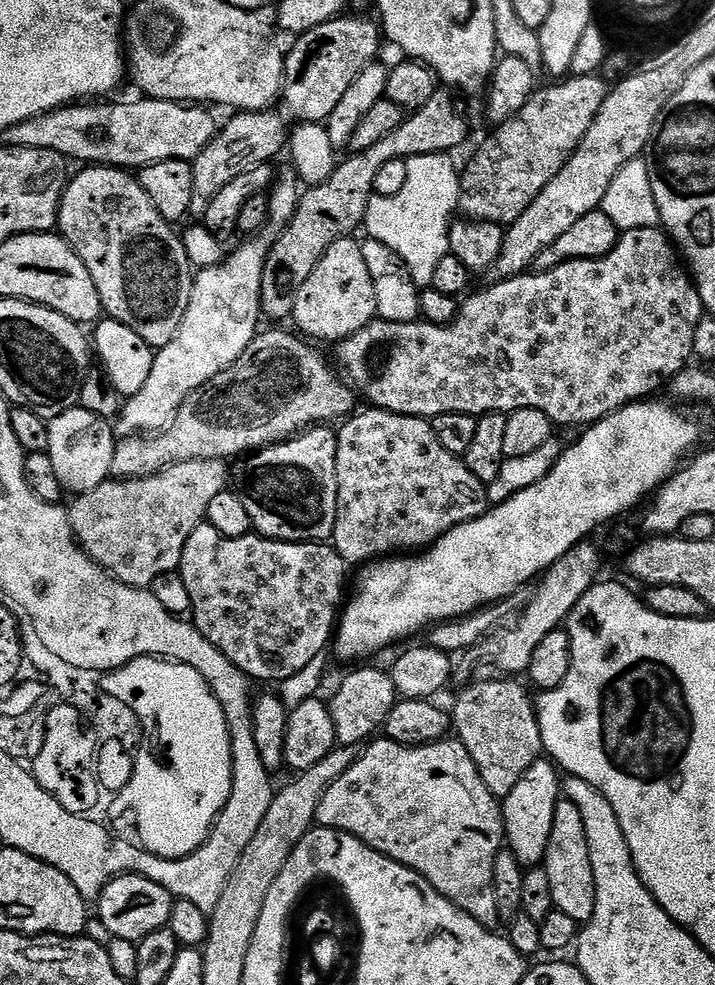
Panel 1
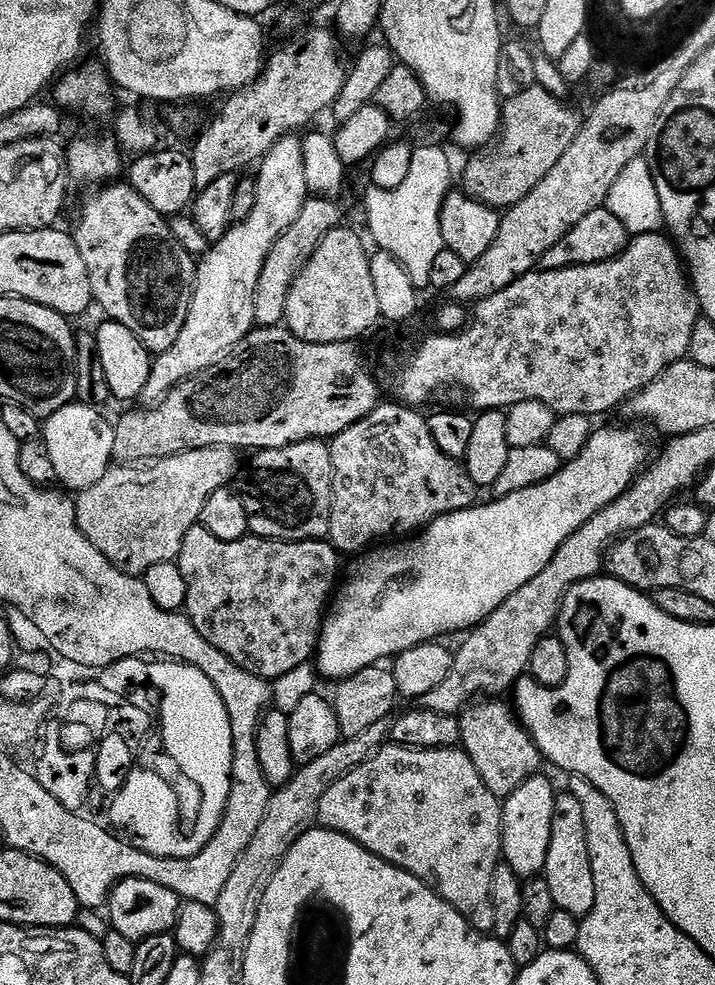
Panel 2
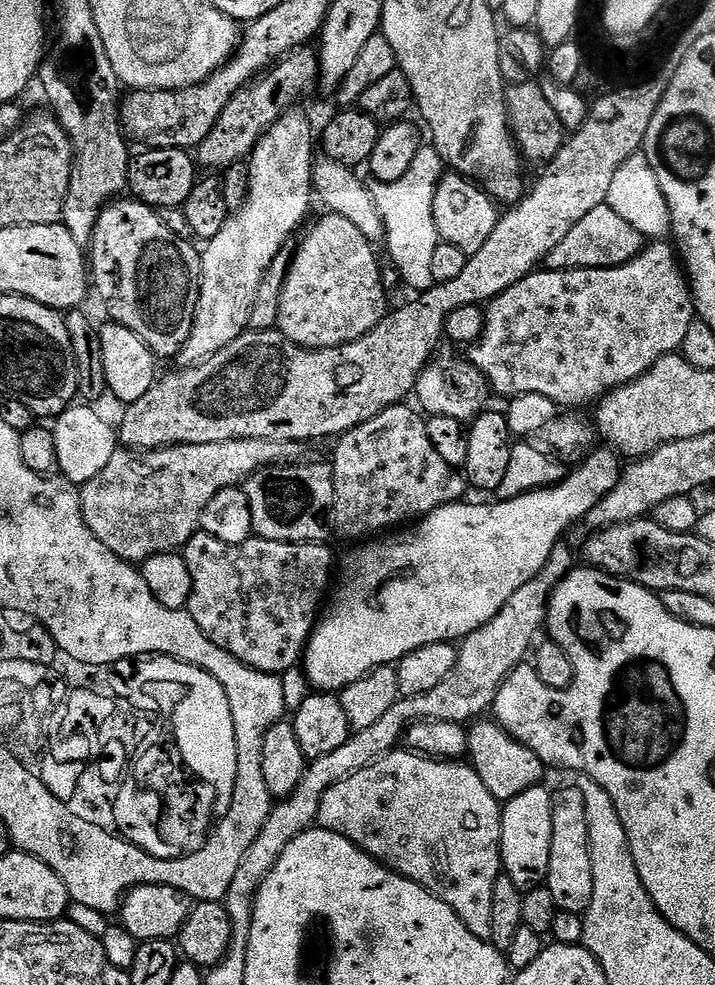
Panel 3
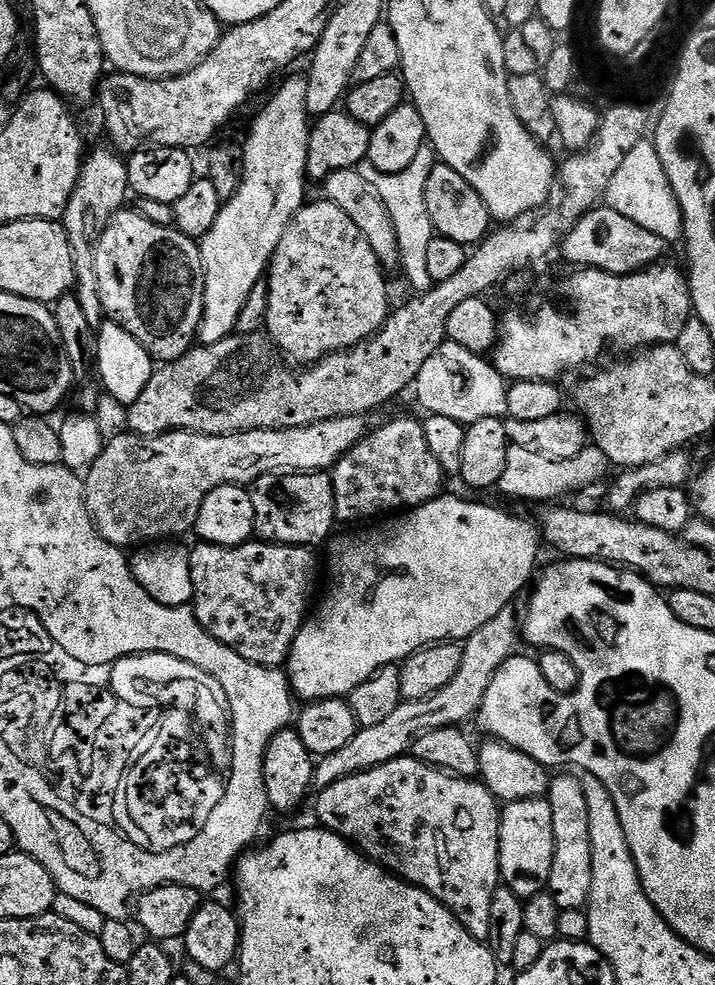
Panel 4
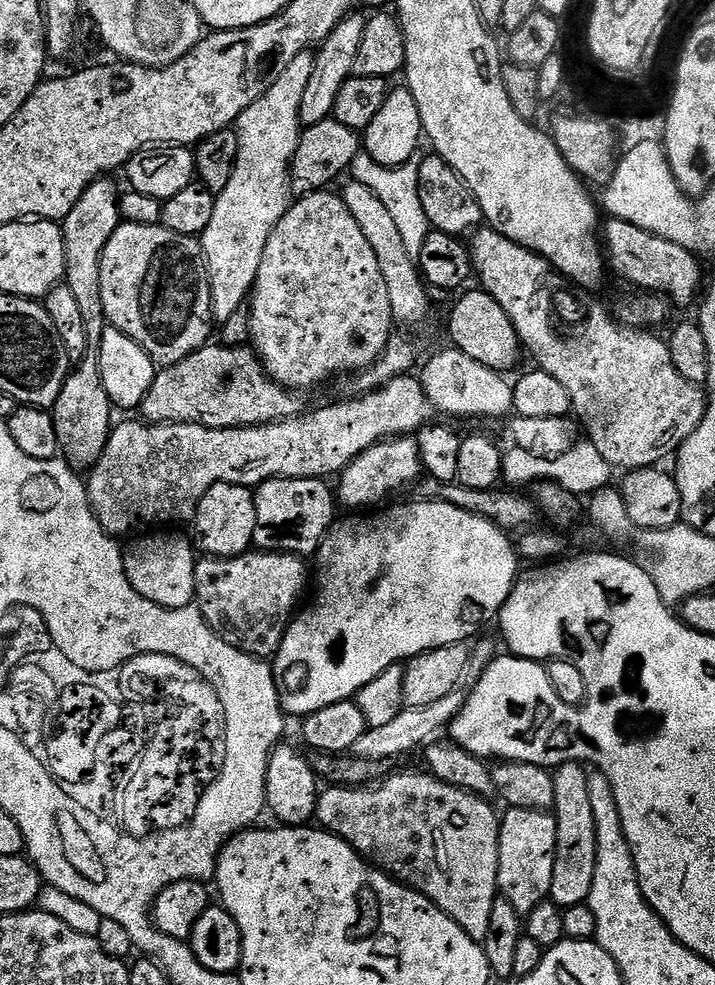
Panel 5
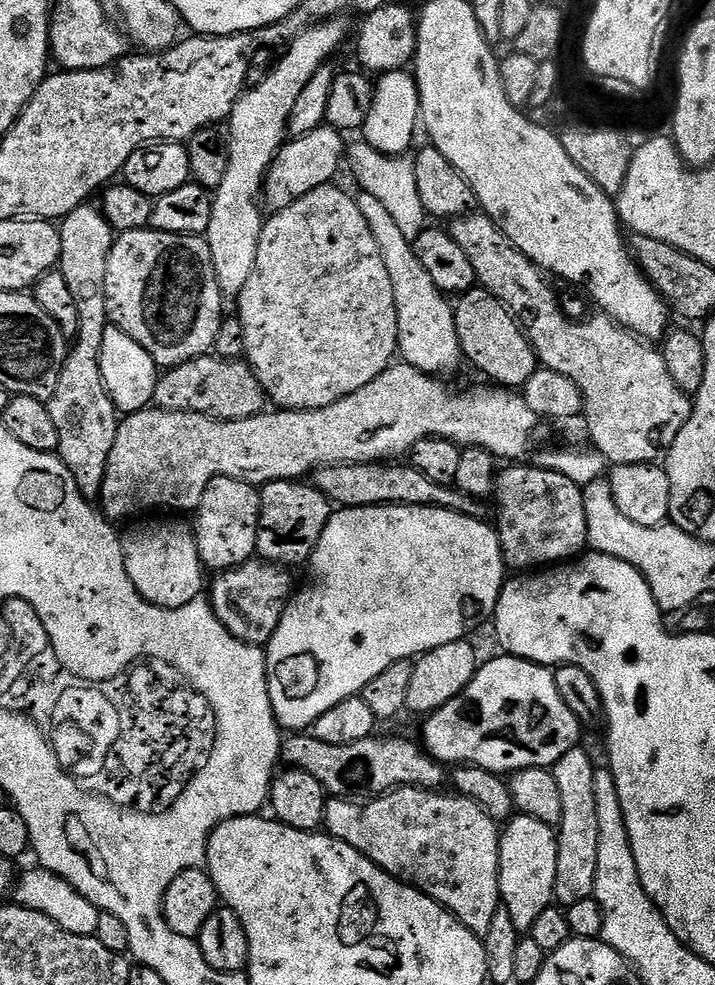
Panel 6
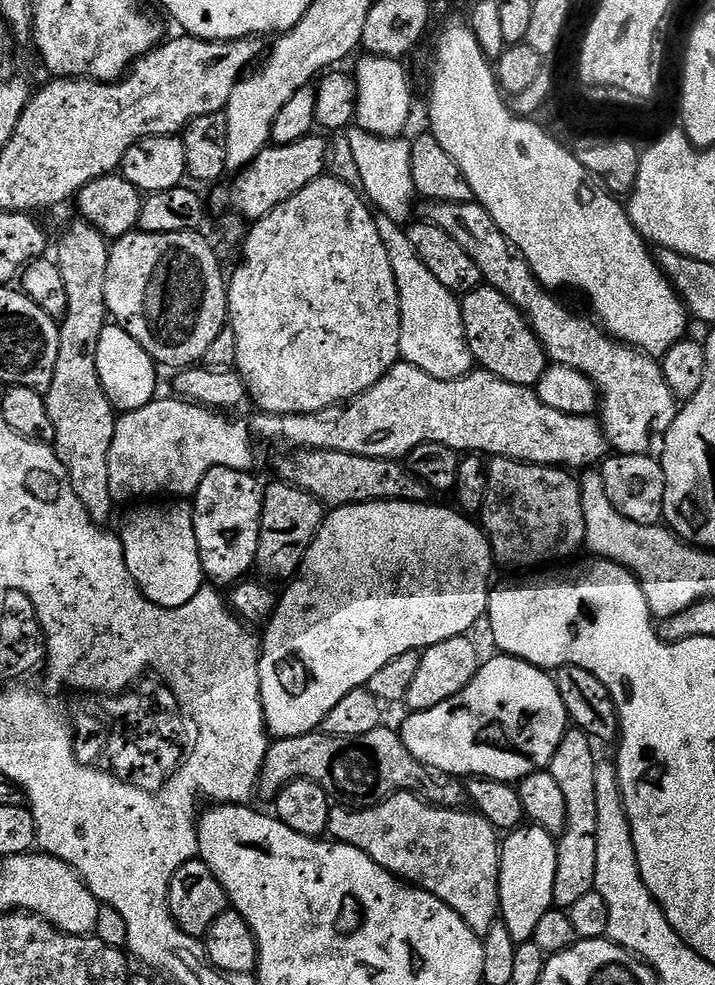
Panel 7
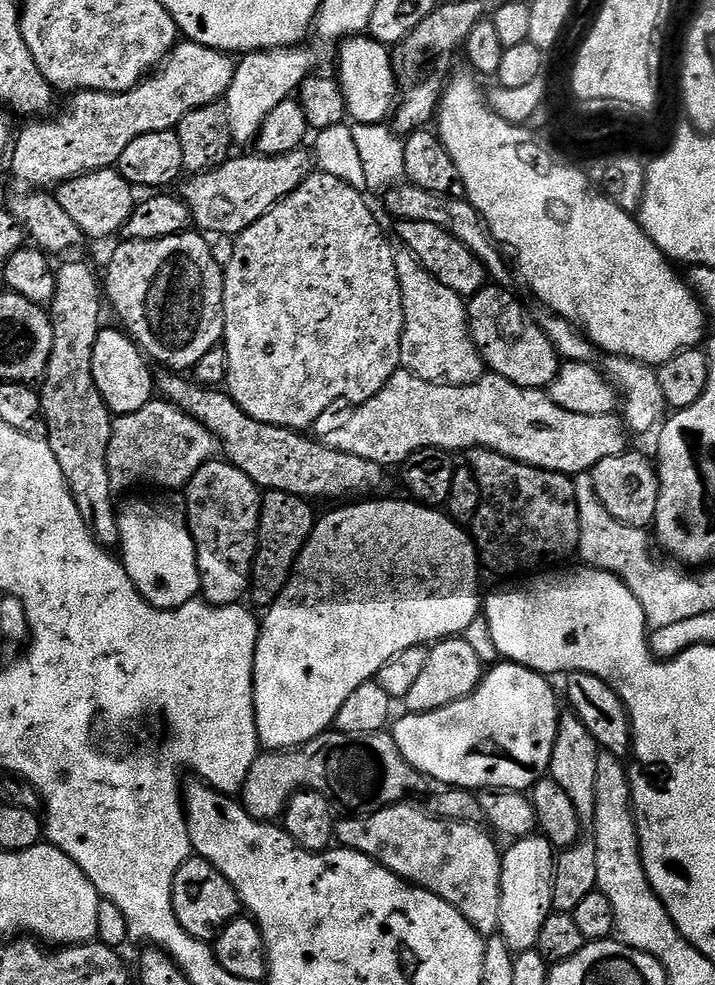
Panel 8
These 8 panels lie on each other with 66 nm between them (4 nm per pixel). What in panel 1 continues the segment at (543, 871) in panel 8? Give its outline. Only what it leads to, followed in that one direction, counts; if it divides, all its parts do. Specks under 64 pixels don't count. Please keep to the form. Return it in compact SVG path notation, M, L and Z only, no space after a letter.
M548 758L536 760L534 766L530 766L530 770L522 774L518 786L514 786L514 790L503 797L506 848L526 870L543 865L546 846L550 846L550 830L554 827L554 806L561 798L562 776L557 765Z

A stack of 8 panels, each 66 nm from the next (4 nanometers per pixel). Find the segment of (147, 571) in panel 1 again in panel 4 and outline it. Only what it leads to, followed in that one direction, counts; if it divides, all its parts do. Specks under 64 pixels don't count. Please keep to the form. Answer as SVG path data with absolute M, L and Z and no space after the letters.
M347 416L314 422L301 428L282 430L250 430L225 436L207 436L197 432L167 432L161 436L138 436L127 430L103 445L100 456L83 477L84 497L97 530L116 548L135 550L153 542L184 538L193 531L198 510L210 490L223 484L251 486L258 478L289 472L328 472L336 467L366 434L365 417Z

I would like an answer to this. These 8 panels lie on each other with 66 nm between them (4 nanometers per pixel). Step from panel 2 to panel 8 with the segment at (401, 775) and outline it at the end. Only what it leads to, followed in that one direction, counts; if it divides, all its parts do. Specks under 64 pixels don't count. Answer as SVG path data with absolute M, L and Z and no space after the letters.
M392 804L367 814L348 814L334 824L339 847L366 854L395 876L450 902L482 937L497 935L502 914L501 849L483 827L428 816L414 804Z

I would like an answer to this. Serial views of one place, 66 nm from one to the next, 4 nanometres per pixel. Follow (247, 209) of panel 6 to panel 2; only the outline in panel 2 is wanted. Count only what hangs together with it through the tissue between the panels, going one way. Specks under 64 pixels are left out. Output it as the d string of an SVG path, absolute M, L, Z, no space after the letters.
M299 135L283 136L270 149L258 165L260 173L254 176L258 190L258 202L254 210L250 210L250 218L233 223L222 239L211 245L202 257L202 263L196 270L196 289L190 302L190 314L186 314L186 326L182 334L178 334L178 342L170 346L170 350L159 353L153 359L150 378L142 390L140 400L151 406L166 398L170 389L175 388L183 380L197 376L202 370L214 366L223 356L237 348L257 327L254 318L254 290L258 290L258 278L262 275L262 266L266 266L266 254L274 250L274 242L286 230L298 214L302 214L302 206L310 198L306 186L306 166L304 165L304 141Z

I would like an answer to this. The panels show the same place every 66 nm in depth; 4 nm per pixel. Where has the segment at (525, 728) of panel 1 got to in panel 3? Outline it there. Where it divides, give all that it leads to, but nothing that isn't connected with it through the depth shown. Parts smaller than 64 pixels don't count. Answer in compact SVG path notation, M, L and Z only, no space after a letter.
M480 718L468 728L468 755L472 769L482 778L486 790L494 794L494 798L501 802L507 802L518 798L526 790L537 787L546 771L543 760L534 754L522 742L518 742L504 729L501 724L492 718Z

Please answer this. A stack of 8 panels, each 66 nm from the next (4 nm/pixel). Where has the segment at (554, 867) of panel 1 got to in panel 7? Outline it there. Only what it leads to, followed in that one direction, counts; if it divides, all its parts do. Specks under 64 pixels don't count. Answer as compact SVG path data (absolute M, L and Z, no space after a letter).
M579 730L564 733L558 750L554 750L554 758L548 763L546 771L558 782L563 796L566 798L566 826L558 837L556 853L558 854L558 870L554 874L554 905L557 909L567 910L579 902L585 894L590 894L596 886L598 870L598 802L594 774L598 757L594 749L592 737Z

